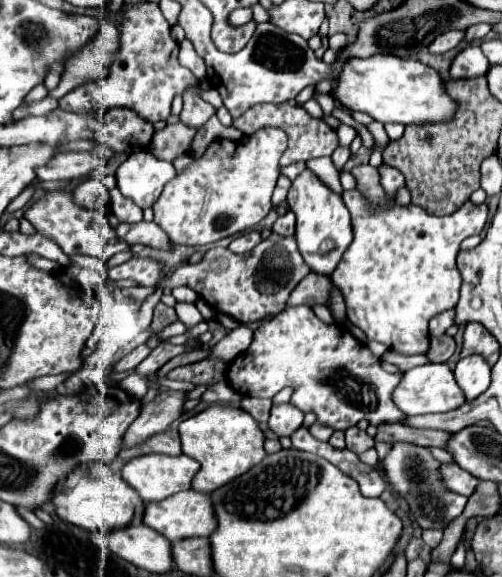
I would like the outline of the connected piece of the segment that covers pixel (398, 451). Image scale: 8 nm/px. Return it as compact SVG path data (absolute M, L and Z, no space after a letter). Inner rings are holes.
M394 443L392 451L384 459L386 479L404 495L412 515L422 529L444 529L454 517L464 511L468 501L468 497L452 493L448 489L440 489L440 485L436 485L436 465L440 465L440 461L436 461L424 447L408 443Z

